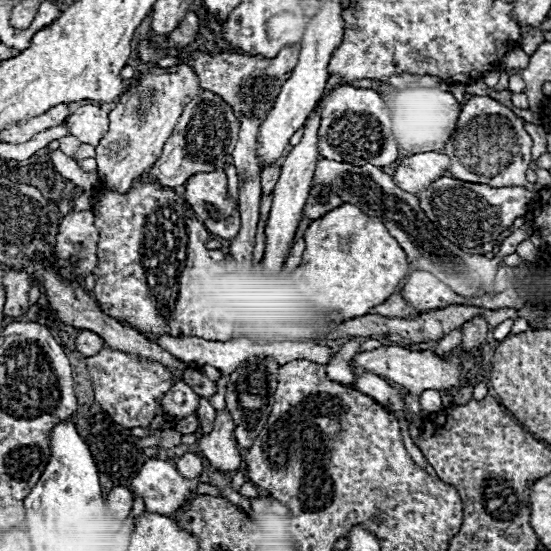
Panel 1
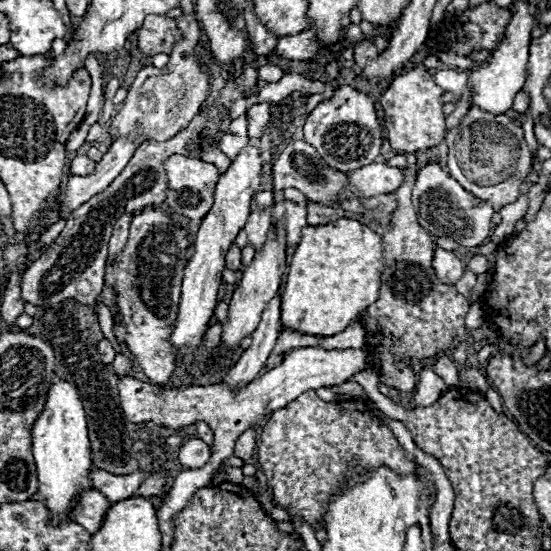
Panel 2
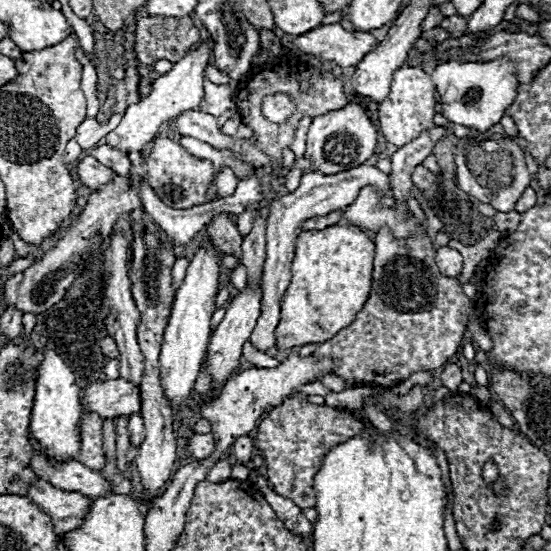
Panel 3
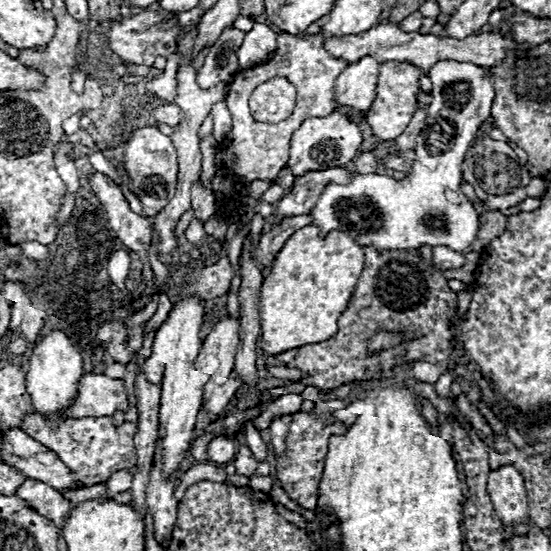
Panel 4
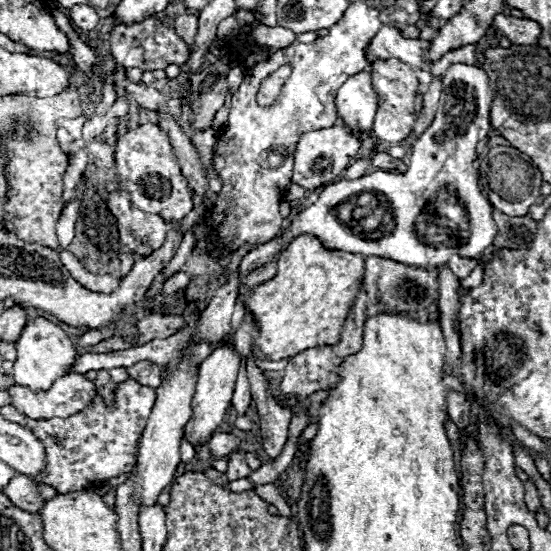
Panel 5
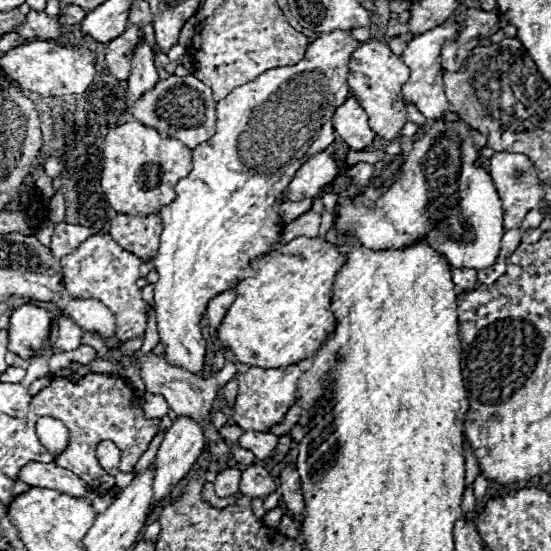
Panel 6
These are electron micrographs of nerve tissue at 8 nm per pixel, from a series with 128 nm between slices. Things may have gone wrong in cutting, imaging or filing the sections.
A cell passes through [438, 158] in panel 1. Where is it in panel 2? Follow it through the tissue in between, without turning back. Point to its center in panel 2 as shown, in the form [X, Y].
[377, 178]

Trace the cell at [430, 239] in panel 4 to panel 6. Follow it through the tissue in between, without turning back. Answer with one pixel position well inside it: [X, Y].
[443, 197]

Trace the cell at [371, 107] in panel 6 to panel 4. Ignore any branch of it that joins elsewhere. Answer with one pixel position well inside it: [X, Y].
[397, 101]

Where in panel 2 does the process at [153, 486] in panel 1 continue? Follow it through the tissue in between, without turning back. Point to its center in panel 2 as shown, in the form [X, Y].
[117, 488]

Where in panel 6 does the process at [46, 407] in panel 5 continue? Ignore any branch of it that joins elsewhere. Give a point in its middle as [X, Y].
[13, 399]

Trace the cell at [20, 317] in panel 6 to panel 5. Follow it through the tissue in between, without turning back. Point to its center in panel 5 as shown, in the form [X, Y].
[45, 353]

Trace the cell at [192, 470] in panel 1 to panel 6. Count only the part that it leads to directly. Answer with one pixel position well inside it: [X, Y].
[262, 444]

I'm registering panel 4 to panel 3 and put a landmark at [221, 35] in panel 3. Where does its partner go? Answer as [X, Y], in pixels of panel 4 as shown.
[214, 32]

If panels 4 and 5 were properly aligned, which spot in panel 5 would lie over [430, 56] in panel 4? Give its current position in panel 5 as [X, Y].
[437, 59]

